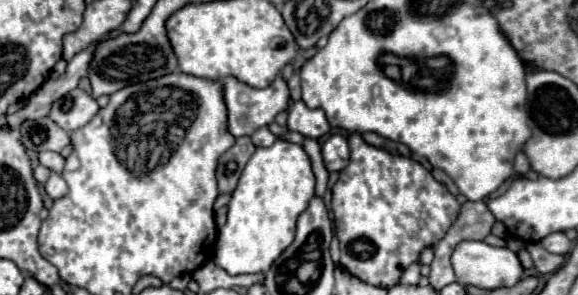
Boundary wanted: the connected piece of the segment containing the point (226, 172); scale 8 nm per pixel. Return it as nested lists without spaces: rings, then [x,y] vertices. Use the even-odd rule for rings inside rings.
[[[239,137],[235,145],[221,155],[217,167],[217,181],[221,193],[231,193],[237,187],[237,181],[253,153],[255,153],[255,145],[251,143],[251,139]]]

